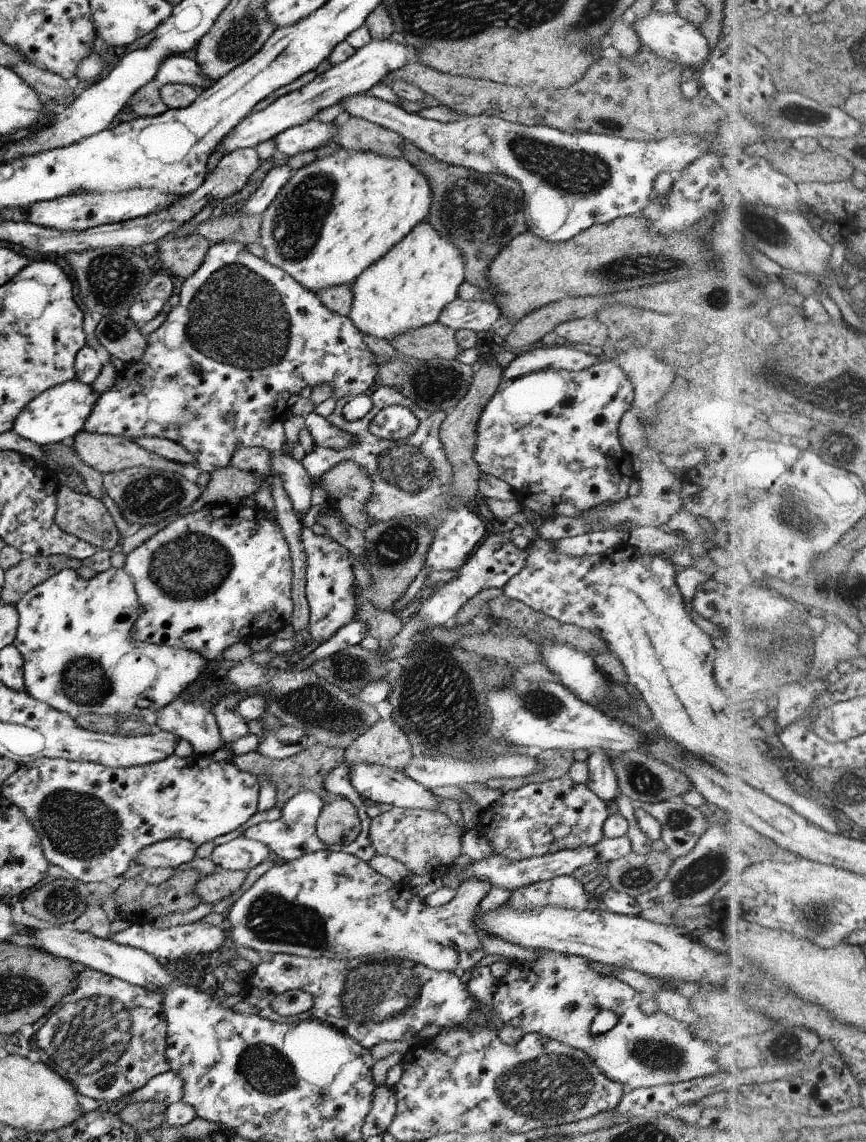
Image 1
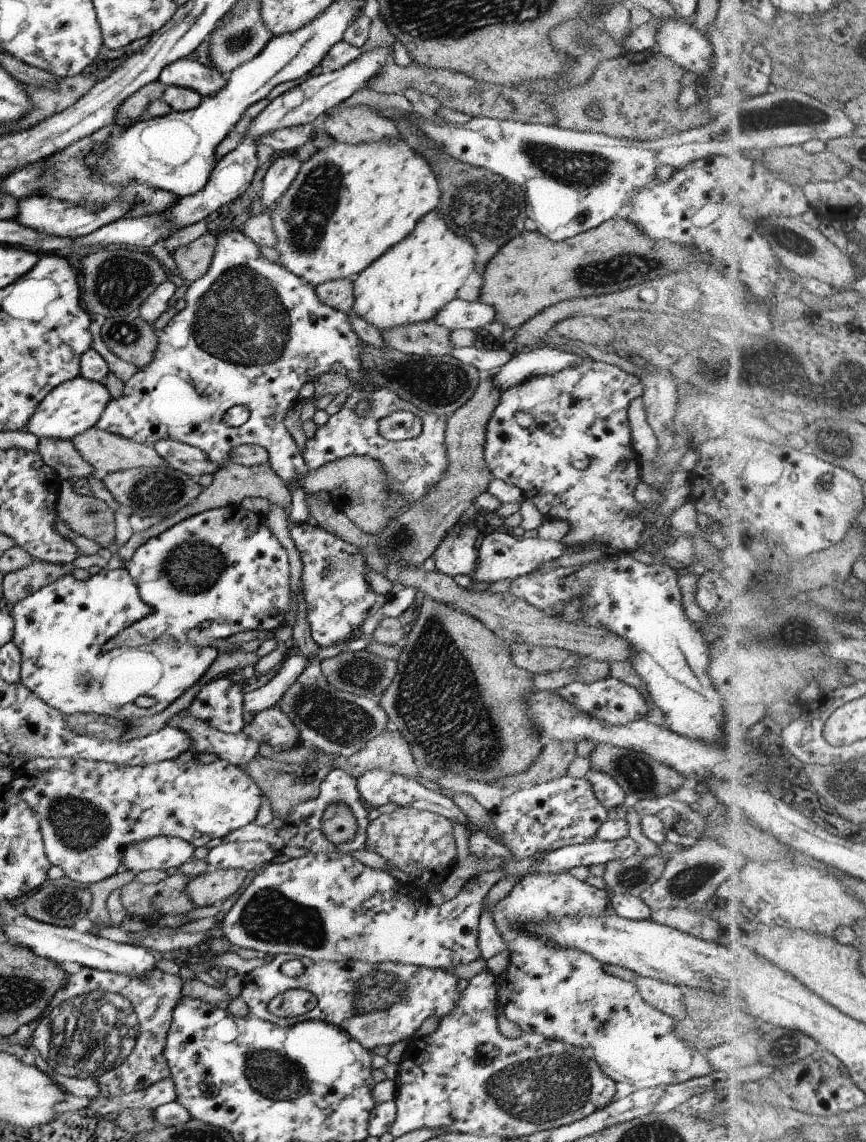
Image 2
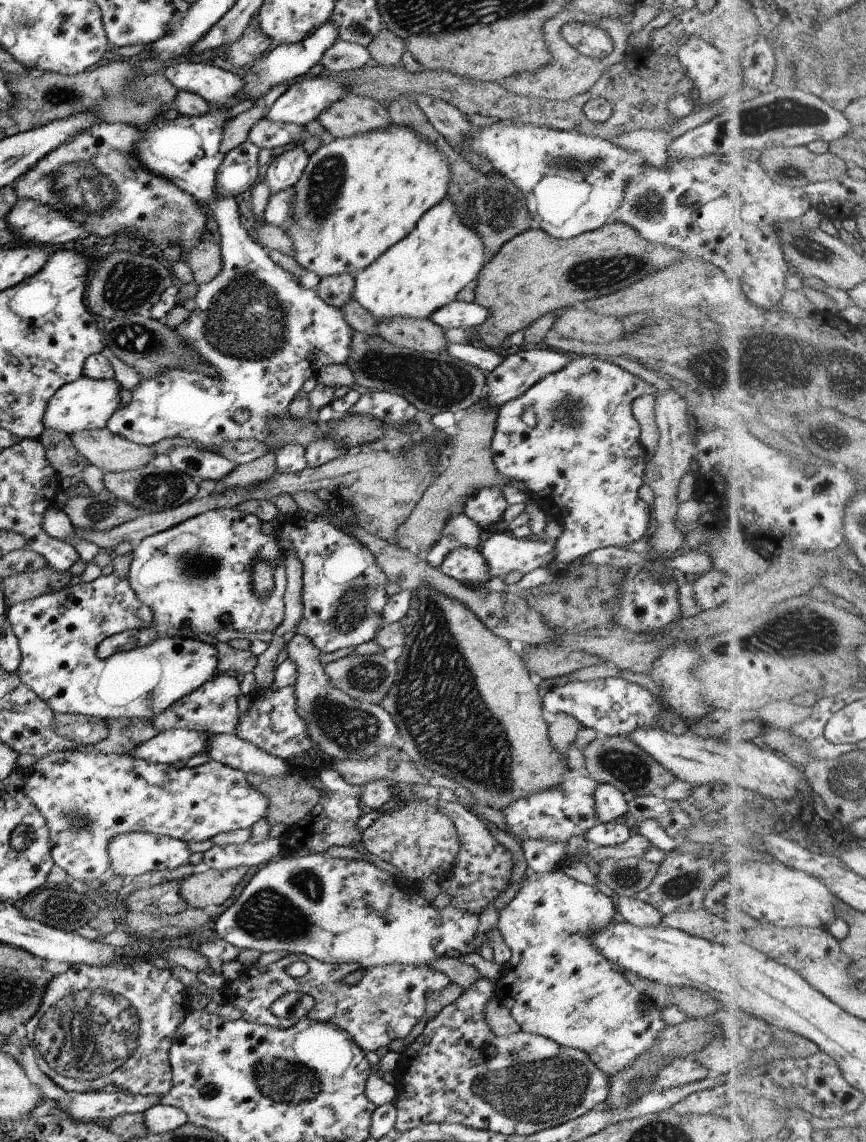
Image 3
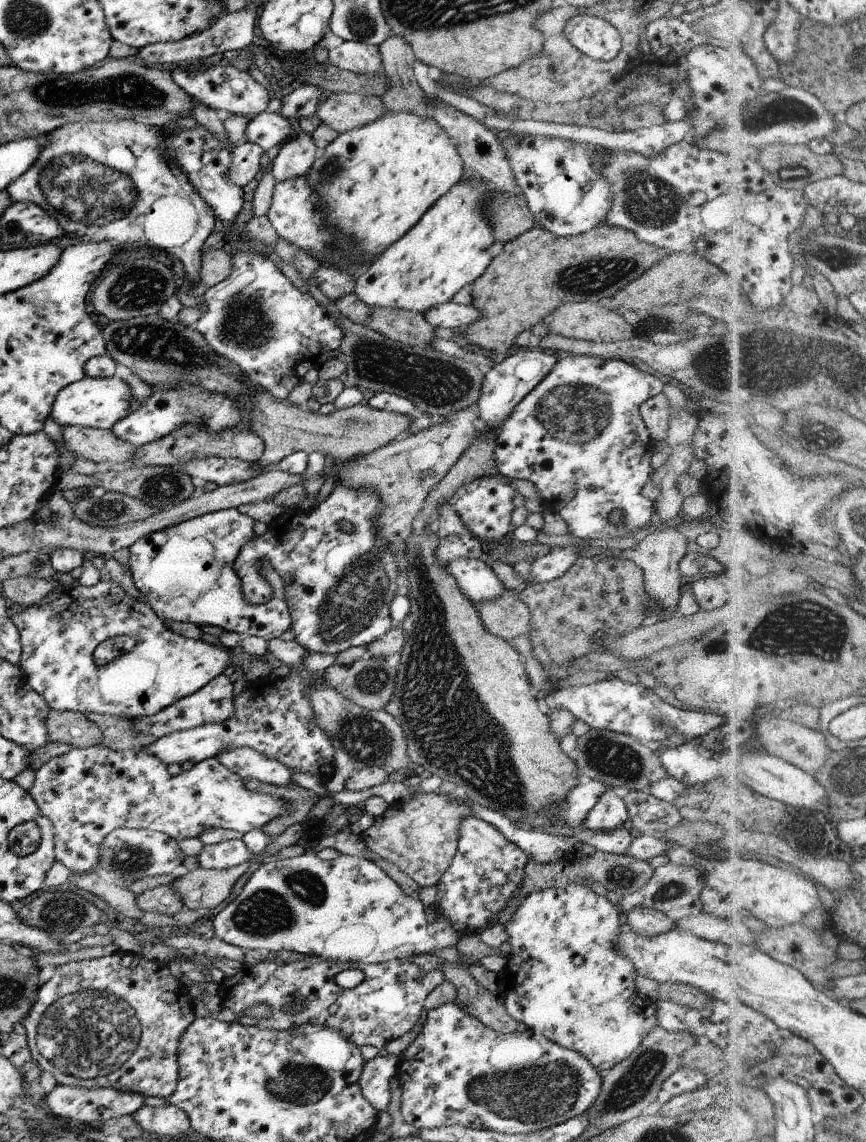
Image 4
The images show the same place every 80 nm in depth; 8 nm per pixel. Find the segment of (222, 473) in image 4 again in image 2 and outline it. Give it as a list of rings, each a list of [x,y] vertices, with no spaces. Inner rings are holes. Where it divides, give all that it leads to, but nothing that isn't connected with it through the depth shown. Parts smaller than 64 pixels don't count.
[[[161,439],[151,446],[166,461],[168,467],[196,480],[203,474],[216,473],[220,468],[216,462],[210,461],[205,452],[199,448],[179,441]]]

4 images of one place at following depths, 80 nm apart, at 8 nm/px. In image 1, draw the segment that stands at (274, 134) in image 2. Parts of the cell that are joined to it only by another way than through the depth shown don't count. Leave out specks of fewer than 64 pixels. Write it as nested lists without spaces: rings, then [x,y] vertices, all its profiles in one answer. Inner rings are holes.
[[[305,120],[303,124],[283,130],[273,136],[274,150],[293,157],[297,152],[314,151],[329,141],[334,141],[333,121],[323,124],[319,121]]]

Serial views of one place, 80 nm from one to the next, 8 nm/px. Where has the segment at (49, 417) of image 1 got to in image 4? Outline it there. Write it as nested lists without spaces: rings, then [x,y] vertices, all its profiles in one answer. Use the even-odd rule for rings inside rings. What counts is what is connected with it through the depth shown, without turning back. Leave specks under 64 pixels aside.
[[[84,376],[62,388],[52,404],[49,416],[60,426],[77,425],[83,428],[109,430],[127,415],[132,394],[129,385],[121,378],[105,377],[102,379]]]

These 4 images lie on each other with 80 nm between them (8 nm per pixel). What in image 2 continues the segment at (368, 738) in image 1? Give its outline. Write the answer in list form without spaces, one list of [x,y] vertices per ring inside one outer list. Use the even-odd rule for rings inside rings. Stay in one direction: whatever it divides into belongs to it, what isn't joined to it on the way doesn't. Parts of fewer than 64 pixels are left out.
[[[391,728],[368,740],[360,751],[348,757],[339,757],[334,768],[345,771],[355,780],[366,772],[381,769],[390,775],[396,774],[416,780],[421,786],[429,788],[427,780],[418,775],[409,745],[401,736],[393,738],[390,734]]]

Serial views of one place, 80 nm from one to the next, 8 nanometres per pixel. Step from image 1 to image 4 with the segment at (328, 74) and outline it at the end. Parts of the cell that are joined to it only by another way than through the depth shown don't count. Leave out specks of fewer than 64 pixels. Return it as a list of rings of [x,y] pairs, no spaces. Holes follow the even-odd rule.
[[[300,85],[299,88],[283,97],[278,114],[295,123],[298,118],[314,114],[317,103],[323,97],[323,90],[311,85]]]

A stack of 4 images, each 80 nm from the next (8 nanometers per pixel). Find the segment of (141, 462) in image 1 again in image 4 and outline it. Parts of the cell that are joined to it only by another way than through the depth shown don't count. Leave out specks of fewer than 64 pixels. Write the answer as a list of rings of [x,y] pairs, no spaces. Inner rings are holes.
[[[77,425],[61,427],[62,442],[75,458],[97,462],[132,460],[134,446],[116,438],[112,430],[83,428]]]

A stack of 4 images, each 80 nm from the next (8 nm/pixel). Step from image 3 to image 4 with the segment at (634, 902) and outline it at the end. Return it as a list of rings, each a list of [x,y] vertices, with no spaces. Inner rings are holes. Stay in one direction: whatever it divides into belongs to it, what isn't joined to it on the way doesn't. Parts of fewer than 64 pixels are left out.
[[[632,908],[631,912],[621,915],[621,919],[625,920],[624,927],[626,929],[647,938],[656,937],[676,928],[674,921],[668,916],[648,908]]]

